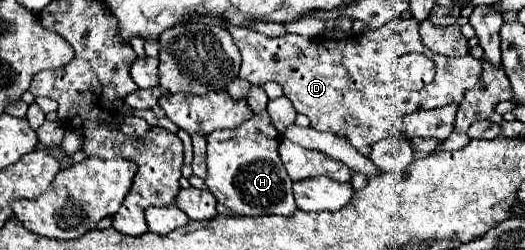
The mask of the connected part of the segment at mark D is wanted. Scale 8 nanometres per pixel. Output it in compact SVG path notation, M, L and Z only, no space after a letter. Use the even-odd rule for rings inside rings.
M397 17L379 29L355 33L353 37L341 41L299 35L271 39L263 33L233 25L227 25L227 31L233 35L233 41L243 57L239 71L241 79L257 87L265 85L267 81L279 83L295 111L305 113L311 119L313 129L345 136L363 155L369 155L377 141L401 135L401 123L407 115L449 103L459 105L465 91L479 83L479 73L483 67L483 61L475 59L471 53L463 57L433 55L419 37L419 21L415 21L415 17ZM407 53L427 55L435 61L437 79L431 81L433 89L425 87L424 91L424 87L401 87L395 75L395 61Z

